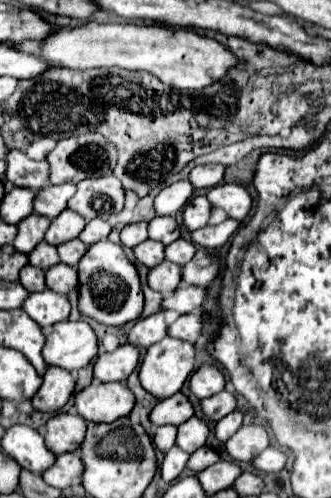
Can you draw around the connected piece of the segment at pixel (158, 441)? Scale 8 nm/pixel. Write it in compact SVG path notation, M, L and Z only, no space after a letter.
M158 426L154 434L154 446L160 452L168 452L176 444L176 426Z

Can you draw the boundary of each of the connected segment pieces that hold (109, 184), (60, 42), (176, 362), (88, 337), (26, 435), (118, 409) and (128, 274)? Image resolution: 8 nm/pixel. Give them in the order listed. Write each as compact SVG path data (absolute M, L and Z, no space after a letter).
M116 176L88 178L78 184L78 192L70 200L68 208L84 216L86 220L100 216L108 218L124 208L124 198L126 198L126 190L122 188L122 182Z
M86 22L78 28L58 28L54 34L50 34L44 40L44 48L40 58L50 62L52 66L66 66L72 70L88 70L88 68L106 68L106 66L118 66L126 70L144 70L154 74L158 80L162 80L166 86L180 88L180 90L198 90L214 84L214 80L222 80L230 68L238 66L238 58L218 40L200 36L192 30L172 30L168 26L134 26L134 24L98 24L98 22Z
M166 336L148 348L140 364L140 382L158 400L170 398L194 372L194 360L194 344Z
M58 322L52 326L52 332L46 336L46 346L42 356L46 364L64 368L68 372L80 370L90 364L98 354L96 332L88 322Z
M12 426L2 438L2 450L18 460L18 464L28 472L42 474L56 460L56 454L50 452L44 444L44 436L28 426Z
M120 382L90 384L76 394L76 412L88 422L114 422L128 416L136 404L132 390Z
M100 240L92 244L78 264L78 276L80 276L78 308L84 316L106 326L122 326L126 322L136 320L142 314L144 294L140 286L140 276L136 266L126 258L120 244L114 244L110 240Z

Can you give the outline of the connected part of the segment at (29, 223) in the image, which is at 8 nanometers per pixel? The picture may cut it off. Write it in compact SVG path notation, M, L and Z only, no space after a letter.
M30 214L26 220L18 224L18 236L14 240L14 248L18 252L30 254L34 246L38 246L44 240L46 228L50 226L50 220L40 214Z

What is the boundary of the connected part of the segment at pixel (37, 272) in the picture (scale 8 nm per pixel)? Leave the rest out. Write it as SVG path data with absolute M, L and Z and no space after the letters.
M26 266L22 268L20 272L20 282L22 286L28 290L28 292L42 292L44 286L46 286L46 278L44 278L44 270L42 268L36 268L36 266Z

